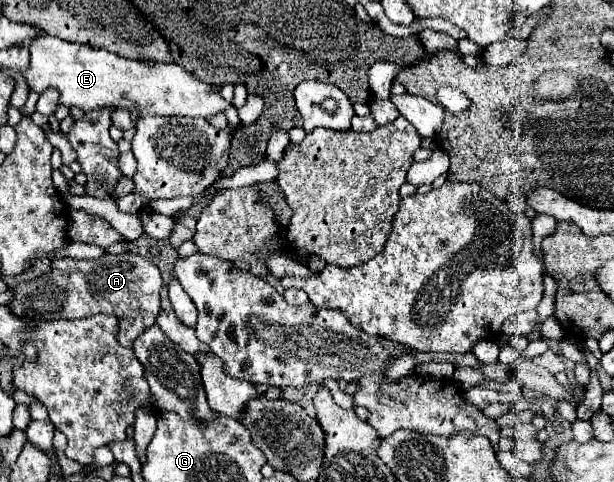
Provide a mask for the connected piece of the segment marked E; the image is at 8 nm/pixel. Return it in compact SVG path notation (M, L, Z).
M49 34L33 40L29 68L21 74L27 78L29 90L41 94L45 88L53 86L61 92L59 104L79 106L85 112L97 110L99 106L117 106L125 108L133 118L157 114L209 120L227 108L227 100L221 96L217 86L199 80L175 62L145 64L141 60L127 60L109 50L65 42Z

